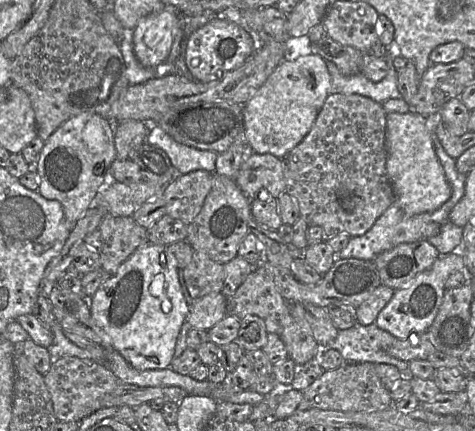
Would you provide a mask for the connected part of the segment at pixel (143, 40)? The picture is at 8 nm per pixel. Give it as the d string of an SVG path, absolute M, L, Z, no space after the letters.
M172 8L141 19L133 30L133 51L139 63L146 68L162 65L180 28L181 16Z

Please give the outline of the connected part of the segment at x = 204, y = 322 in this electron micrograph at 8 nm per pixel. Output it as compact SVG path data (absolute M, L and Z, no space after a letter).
M210 293L195 299L187 321L192 328L208 331L227 314L227 298L222 293Z

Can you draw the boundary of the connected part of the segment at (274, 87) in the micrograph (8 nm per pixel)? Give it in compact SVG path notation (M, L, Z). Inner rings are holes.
M319 55L284 60L254 96L243 106L246 137L258 154L272 154L282 160L310 132L330 94L331 76L326 60Z

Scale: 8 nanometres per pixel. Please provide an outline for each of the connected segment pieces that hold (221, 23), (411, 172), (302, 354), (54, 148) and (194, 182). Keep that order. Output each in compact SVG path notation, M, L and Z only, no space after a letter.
M214 18L188 37L185 63L198 82L206 83L220 79L227 72L237 69L252 54L252 38L244 29L226 18Z
M413 111L386 116L386 171L395 199L407 216L439 209L451 195L451 185L437 157L426 118Z
M301 303L291 305L292 323L286 326L280 337L286 345L288 356L295 364L305 364L321 350L314 339L311 327L305 319Z
M81 113L68 119L46 141L35 165L40 178L38 192L59 201L67 221L73 225L97 204L97 196L111 165L117 159L114 124L96 113Z
M196 170L182 174L163 188L166 214L190 225L211 191L213 173Z

